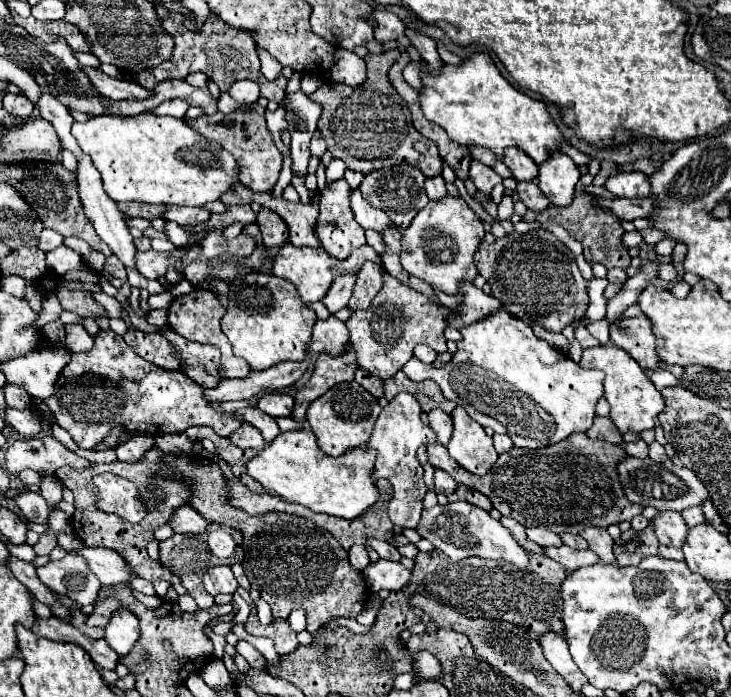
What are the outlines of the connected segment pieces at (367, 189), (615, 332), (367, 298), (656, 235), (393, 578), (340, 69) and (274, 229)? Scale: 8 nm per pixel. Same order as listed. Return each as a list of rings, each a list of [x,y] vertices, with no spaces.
[[[400,164],[400,166],[392,166],[392,168],[382,168],[382,170],[376,170],[376,172],[370,172],[368,176],[364,176],[364,180],[360,184],[360,192],[368,200],[370,206],[384,210],[394,224],[398,224],[400,228],[406,228],[414,220],[414,216],[428,204],[424,180],[426,178],[418,168]]]
[[[636,304],[626,308],[620,318],[610,322],[610,340],[614,346],[628,352],[644,370],[652,370],[660,362],[652,322]]]
[[[364,262],[364,266],[358,272],[358,280],[348,304],[348,310],[356,312],[356,310],[368,310],[370,302],[374,300],[374,296],[380,292],[384,280],[382,280],[384,272],[382,266],[376,262]]]
[[[646,228],[646,230],[642,230],[640,234],[644,236],[644,242],[646,242],[646,244],[652,244],[652,246],[666,238],[666,234],[664,234],[662,230],[656,230],[656,228]]]
[[[378,560],[376,564],[368,564],[368,568],[362,570],[362,576],[374,592],[380,592],[380,590],[398,592],[404,586],[408,586],[412,572],[406,570],[400,562]]]
[[[338,48],[334,54],[334,66],[330,70],[330,76],[334,82],[360,86],[366,80],[366,62],[354,52]]]
[[[262,208],[256,216],[256,222],[260,226],[262,244],[266,248],[280,248],[288,242],[288,226],[276,212]]]

